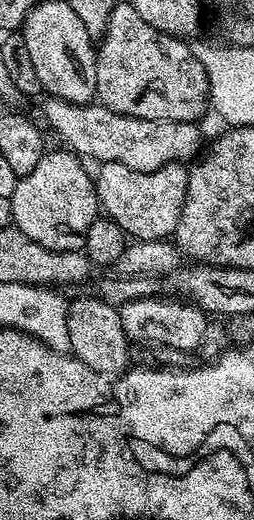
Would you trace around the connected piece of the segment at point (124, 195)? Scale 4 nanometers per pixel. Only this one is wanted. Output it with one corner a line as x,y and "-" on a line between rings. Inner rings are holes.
171,161
157,170
137,171
122,163
102,162
98,166
99,174
94,174
95,194
99,196
102,212
123,228
128,238
136,241
162,241
170,238
177,227
177,219
181,217
181,207
185,201
187,190
188,166
178,161

